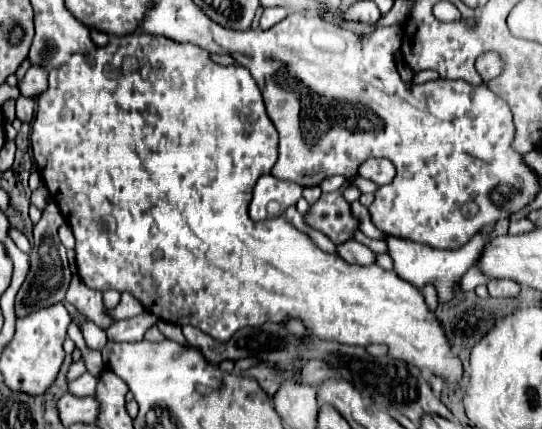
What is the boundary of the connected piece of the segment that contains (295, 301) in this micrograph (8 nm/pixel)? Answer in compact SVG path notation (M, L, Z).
M126 34L118 38L110 38L108 46L96 48L88 56L72 56L62 68L50 72L48 90L38 96L38 112L32 124L30 146L34 160L38 164L40 176L52 196L52 200L60 206L66 222L70 224L76 238L76 266L82 282L88 288L98 292L118 290L132 292L144 308L162 318L164 322L176 326L196 326L202 332L210 334L216 340L228 340L236 330L244 326L262 326L264 322L280 324L284 316L300 318L318 338L334 340L352 346L368 346L368 344L384 344L388 346L388 356L402 360L406 364L416 366L418 370L426 370L438 378L452 390L458 392L464 382L464 364L460 356L454 354L452 344L446 340L446 332L436 314L428 308L422 292L414 288L414 284L406 284L398 280L392 270L382 270L376 264L360 266L346 264L336 254L322 252L312 240L298 232L286 218L274 218L268 222L252 222L248 214L248 206L252 199L253 188L262 174L268 174L278 158L278 134L274 124L270 122L262 94L252 78L252 74L244 66L222 66L210 60L210 54L194 44L180 44L166 36L150 36L150 34Z

